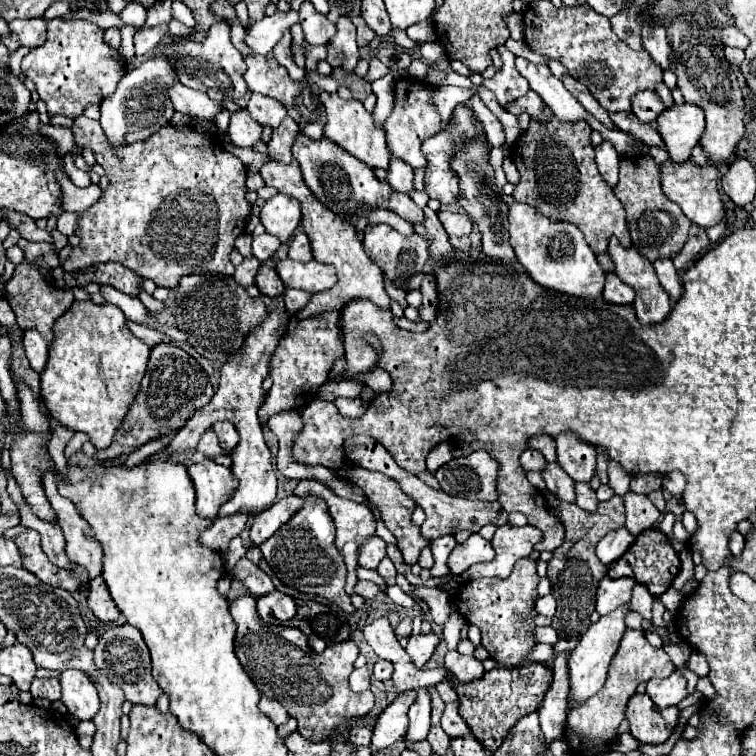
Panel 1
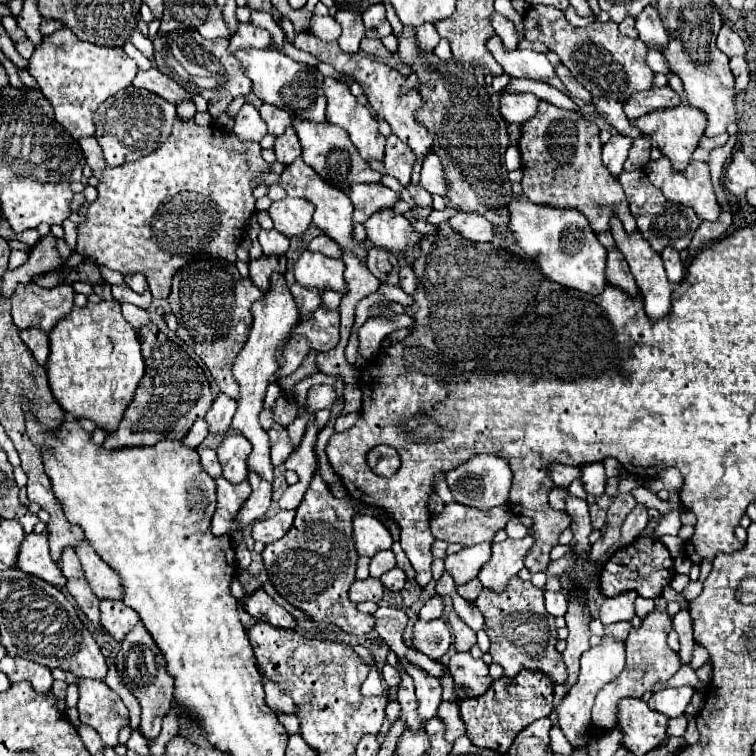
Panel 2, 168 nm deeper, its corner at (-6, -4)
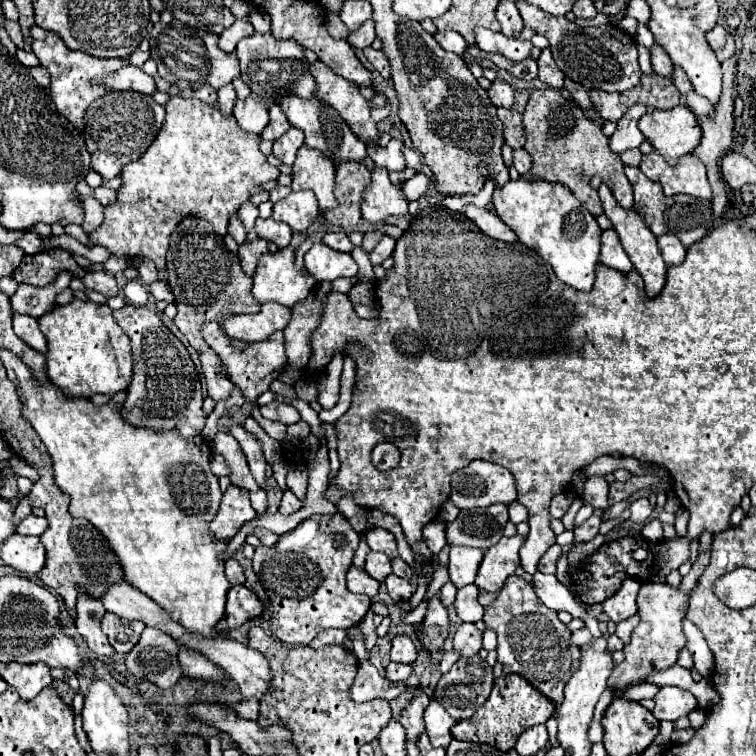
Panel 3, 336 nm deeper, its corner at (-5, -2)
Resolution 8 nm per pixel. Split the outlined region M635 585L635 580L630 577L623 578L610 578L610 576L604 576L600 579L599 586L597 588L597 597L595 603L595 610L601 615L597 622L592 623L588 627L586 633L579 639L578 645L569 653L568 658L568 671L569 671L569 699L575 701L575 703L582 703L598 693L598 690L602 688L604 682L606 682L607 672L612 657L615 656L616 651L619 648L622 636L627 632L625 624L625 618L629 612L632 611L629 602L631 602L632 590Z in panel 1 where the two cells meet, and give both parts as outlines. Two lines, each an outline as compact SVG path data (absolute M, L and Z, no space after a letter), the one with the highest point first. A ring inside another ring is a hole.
M607 575L602 577L597 588L595 610L604 616L631 602L634 585L635 580L630 577L616 579Z
M623 604L611 614L601 616L597 622L588 627L586 633L579 639L578 645L569 653L569 699L582 703L598 693L606 682L607 672L612 657L619 648L622 636L627 632L625 618L632 611L630 604Z

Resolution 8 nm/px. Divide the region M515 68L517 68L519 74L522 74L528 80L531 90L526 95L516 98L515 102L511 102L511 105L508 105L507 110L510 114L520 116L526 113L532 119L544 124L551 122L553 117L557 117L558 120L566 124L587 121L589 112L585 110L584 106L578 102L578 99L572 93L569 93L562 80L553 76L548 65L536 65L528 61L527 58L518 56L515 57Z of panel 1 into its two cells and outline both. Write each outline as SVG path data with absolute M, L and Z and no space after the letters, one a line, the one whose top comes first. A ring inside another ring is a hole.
M515 57L515 68L530 83L530 89L544 100L555 117L566 124L587 121L589 112L569 93L562 80L553 76L548 65L536 65L524 57Z
M529 90L526 95L516 98L515 102L508 105L507 110L515 116L529 114L532 119L544 124L551 122L552 118L555 117L552 110L544 104L544 100L534 90Z

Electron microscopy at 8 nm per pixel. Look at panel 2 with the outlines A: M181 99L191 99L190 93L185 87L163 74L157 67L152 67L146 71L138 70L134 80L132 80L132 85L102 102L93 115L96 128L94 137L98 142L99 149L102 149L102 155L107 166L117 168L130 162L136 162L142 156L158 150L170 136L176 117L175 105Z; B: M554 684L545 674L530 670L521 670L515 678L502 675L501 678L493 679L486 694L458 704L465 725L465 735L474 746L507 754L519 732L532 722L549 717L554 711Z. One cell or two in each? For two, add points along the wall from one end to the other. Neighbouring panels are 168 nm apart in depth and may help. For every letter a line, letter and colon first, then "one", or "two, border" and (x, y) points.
A: two, border (131, 85), (155, 93), (174, 105)
B: one

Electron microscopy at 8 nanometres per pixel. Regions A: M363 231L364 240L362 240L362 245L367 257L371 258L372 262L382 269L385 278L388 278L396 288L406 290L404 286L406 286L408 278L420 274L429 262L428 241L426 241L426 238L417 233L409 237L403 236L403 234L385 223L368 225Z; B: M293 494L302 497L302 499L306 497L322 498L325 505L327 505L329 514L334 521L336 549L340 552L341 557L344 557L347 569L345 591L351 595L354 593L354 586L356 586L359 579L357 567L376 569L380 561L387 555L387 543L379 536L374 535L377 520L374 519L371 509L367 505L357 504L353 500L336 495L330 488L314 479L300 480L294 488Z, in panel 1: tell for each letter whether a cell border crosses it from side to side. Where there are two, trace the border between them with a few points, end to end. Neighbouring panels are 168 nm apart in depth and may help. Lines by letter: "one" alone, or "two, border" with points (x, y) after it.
A: one
B: two, border (373, 535), (367, 536), (360, 543), (357, 556), (358, 565)

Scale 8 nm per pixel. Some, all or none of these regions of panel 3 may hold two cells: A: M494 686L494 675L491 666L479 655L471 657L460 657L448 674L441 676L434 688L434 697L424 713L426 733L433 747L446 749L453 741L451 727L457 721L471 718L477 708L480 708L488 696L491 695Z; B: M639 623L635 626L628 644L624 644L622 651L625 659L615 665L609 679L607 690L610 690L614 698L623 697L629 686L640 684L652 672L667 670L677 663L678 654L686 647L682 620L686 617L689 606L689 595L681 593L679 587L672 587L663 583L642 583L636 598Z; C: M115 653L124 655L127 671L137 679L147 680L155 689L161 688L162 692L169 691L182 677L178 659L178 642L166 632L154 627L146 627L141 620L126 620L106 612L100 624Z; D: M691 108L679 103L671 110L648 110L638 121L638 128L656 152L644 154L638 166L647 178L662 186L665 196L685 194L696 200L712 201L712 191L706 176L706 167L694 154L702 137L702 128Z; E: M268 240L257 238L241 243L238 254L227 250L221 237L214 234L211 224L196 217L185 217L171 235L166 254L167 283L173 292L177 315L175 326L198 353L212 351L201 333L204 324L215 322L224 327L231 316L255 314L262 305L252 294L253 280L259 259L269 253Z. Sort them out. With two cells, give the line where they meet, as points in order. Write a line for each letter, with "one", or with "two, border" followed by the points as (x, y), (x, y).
A: two, border (433, 698), (445, 710), (457, 720)
B: one
C: two, border (145, 626), (139, 638), (124, 655)
D: two, border (656, 152), (670, 164), (674, 164), (686, 153), (693, 153)
E: two, border (238, 254), (240, 267), (251, 277)

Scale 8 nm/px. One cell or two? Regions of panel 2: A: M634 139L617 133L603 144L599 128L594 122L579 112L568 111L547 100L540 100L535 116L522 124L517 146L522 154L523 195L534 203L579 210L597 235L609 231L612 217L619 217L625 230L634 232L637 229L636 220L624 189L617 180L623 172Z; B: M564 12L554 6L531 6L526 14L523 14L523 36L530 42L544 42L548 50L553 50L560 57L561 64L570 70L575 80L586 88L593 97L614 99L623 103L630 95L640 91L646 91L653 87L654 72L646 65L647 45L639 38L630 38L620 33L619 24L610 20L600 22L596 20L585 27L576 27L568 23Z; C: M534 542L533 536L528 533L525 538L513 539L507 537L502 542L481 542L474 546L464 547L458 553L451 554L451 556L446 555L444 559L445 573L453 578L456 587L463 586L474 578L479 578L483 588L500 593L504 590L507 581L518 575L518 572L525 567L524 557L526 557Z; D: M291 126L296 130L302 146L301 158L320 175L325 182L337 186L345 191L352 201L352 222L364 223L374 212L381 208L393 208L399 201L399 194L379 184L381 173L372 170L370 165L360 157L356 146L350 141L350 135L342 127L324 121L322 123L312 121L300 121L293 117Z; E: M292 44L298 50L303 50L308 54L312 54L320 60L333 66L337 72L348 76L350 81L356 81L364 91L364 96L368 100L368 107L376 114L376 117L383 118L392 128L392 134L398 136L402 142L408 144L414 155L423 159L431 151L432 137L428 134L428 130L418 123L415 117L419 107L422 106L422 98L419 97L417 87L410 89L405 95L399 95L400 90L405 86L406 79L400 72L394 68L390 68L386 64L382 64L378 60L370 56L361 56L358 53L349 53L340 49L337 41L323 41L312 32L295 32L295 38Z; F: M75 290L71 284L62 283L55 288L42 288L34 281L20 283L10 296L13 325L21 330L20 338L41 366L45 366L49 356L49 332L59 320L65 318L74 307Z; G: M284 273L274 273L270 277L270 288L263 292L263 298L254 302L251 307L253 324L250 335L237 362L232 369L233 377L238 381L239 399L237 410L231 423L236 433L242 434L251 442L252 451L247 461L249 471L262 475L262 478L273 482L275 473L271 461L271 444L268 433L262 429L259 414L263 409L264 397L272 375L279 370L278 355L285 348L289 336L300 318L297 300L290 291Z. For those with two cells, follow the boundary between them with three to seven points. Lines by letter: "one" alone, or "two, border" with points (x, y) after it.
A: two, border (603, 144), (601, 149), (602, 163), (616, 177)
B: one
C: two, border (491, 543), (489, 560), (479, 570), (477, 577)
D: two, border (378, 183), (356, 182), (347, 191)
E: one
F: two, border (21, 331), (25, 327), (37, 327), (48, 334)
G: one

